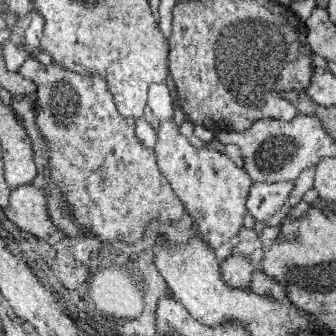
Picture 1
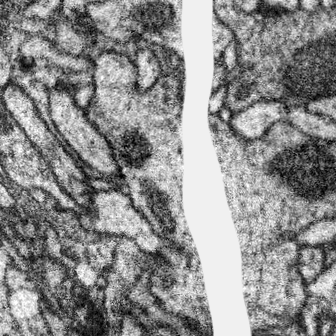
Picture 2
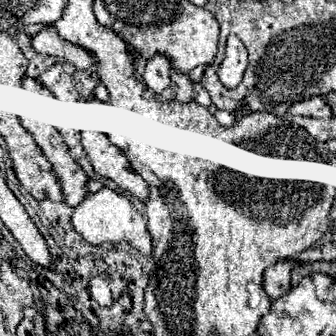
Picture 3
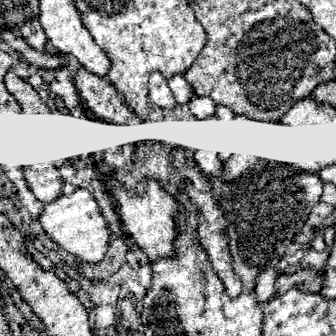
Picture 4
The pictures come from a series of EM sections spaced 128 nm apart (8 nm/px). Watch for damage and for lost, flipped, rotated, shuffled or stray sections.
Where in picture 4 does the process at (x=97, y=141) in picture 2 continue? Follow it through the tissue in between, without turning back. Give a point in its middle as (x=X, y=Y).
(x=148, y=217)

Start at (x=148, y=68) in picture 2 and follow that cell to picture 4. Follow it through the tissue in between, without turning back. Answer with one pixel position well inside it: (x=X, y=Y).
(x=160, y=94)

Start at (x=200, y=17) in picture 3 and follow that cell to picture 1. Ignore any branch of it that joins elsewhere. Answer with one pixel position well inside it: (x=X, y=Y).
(x=99, y=23)

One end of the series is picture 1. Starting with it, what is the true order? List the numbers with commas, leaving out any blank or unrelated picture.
1, 4, 3, 2

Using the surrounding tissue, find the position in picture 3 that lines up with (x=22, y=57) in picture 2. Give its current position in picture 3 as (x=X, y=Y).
(x=43, y=44)

